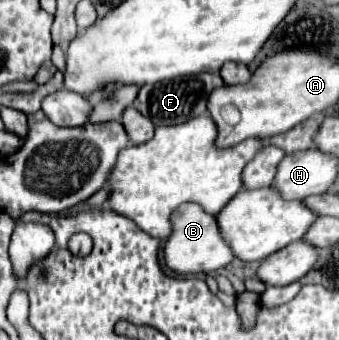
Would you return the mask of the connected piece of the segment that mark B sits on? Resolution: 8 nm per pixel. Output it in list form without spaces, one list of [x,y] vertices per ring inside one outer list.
[[[182,204],[178,206],[172,216],[172,232],[170,238],[164,244],[164,262],[166,266],[176,274],[208,274],[214,270],[224,268],[234,260],[230,254],[226,242],[222,242],[222,236],[218,234],[216,218],[212,214],[206,214],[198,204]]]

